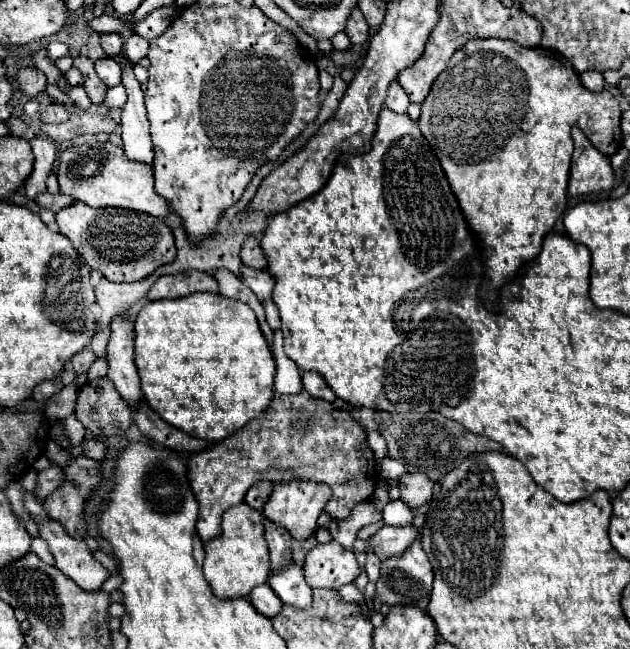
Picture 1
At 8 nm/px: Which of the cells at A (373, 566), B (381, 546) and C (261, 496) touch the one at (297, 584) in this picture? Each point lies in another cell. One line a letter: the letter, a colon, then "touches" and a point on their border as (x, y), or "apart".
A: apart
B: apart
C: apart

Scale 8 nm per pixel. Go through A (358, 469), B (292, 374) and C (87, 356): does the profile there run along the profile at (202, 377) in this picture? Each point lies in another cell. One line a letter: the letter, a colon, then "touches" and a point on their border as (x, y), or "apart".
A: touches (247, 423)
B: touches (275, 371)
C: apart

